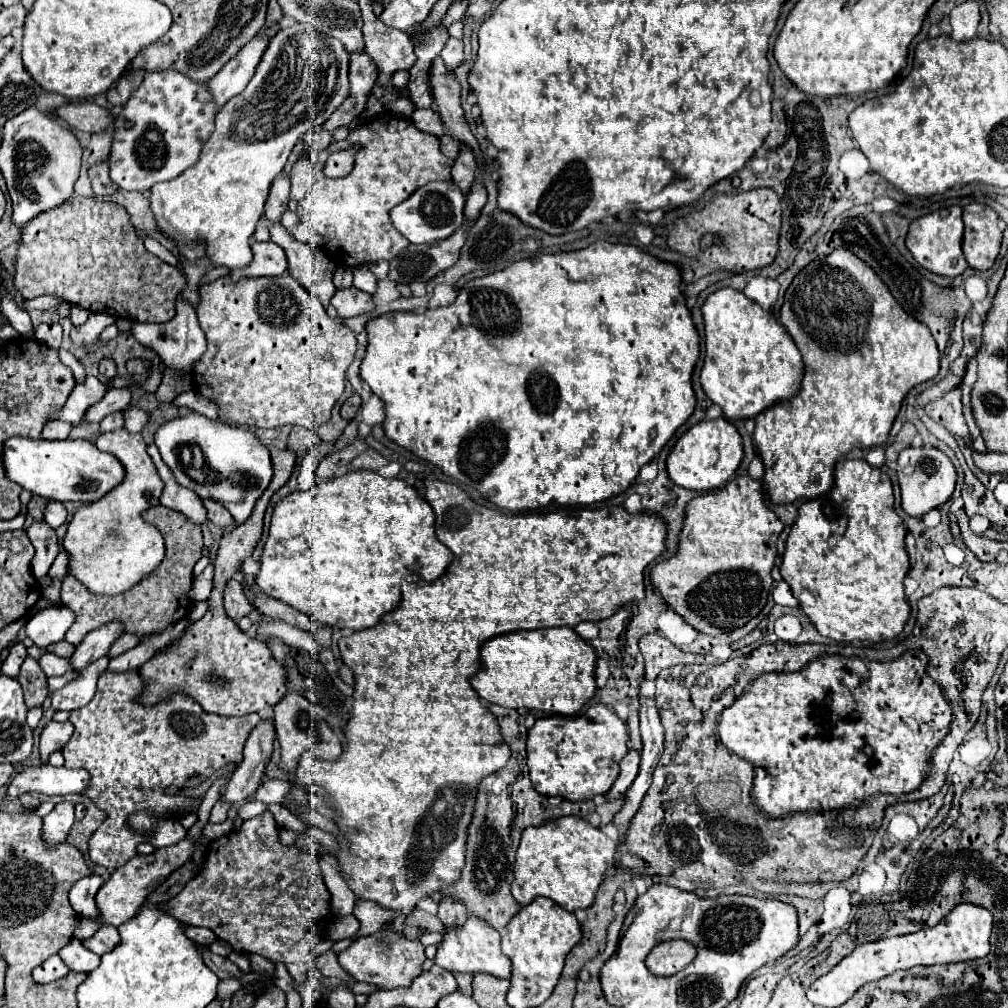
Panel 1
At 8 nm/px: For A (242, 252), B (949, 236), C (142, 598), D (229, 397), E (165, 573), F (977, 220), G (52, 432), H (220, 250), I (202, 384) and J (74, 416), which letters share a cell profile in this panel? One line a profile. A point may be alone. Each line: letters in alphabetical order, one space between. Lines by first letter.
A H
B
C E
D I
F
G
J

